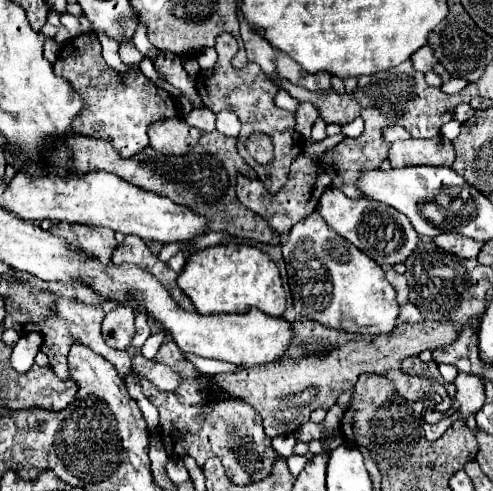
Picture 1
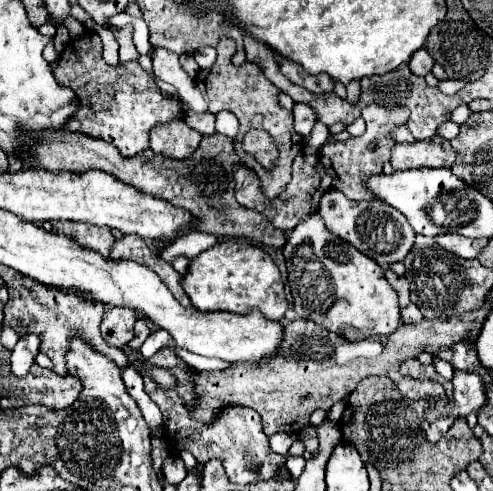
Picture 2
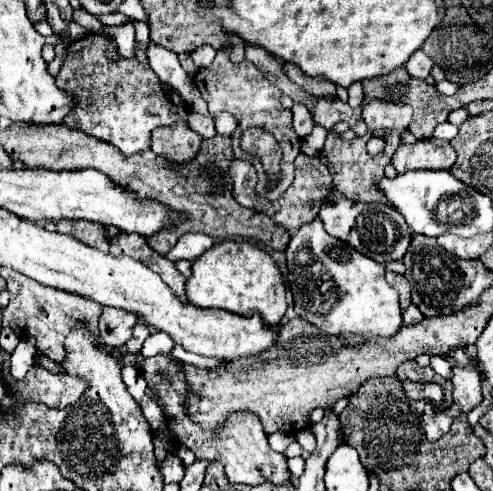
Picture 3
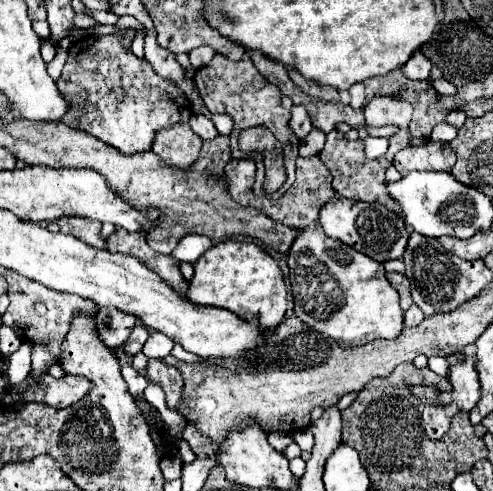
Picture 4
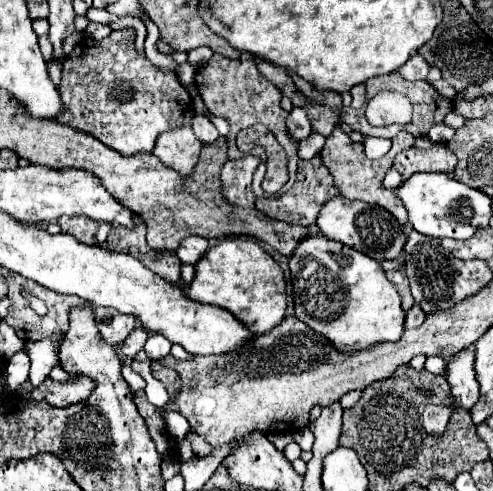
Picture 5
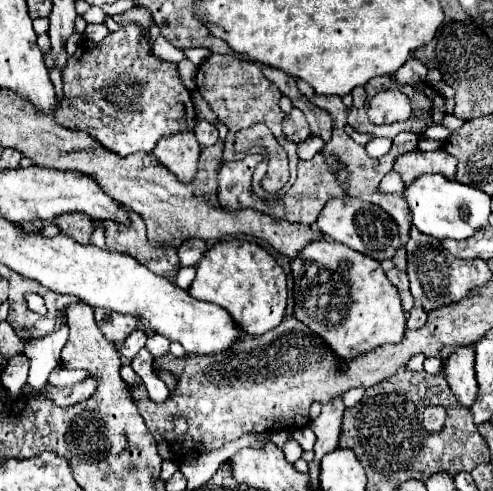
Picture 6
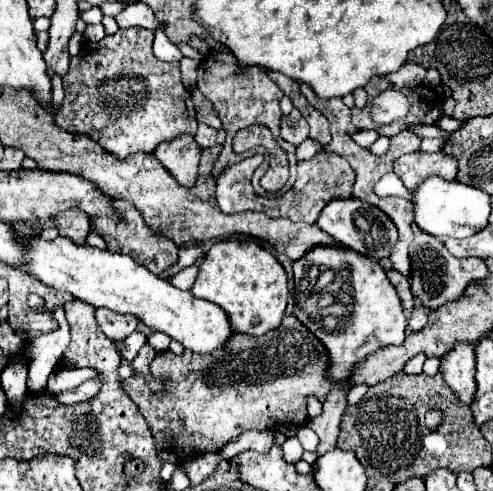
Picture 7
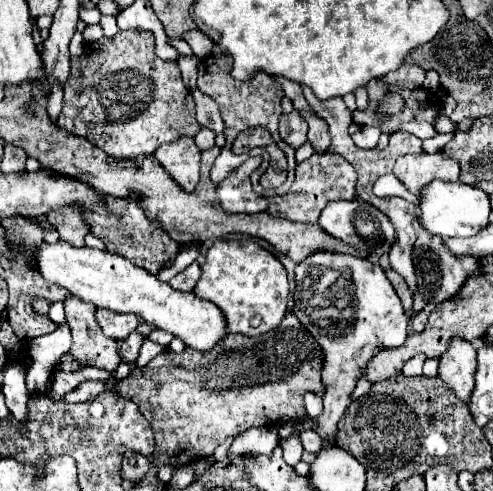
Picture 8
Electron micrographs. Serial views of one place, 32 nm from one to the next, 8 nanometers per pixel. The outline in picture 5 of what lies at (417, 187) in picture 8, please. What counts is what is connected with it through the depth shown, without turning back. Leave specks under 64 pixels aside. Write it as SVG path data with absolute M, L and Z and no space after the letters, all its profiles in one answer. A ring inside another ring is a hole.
M436 144L430 150L408 148L408 150L400 152L394 160L394 168L402 174L402 180L408 180L408 176L412 176L416 172L452 174L456 162L458 162L456 156L444 144Z

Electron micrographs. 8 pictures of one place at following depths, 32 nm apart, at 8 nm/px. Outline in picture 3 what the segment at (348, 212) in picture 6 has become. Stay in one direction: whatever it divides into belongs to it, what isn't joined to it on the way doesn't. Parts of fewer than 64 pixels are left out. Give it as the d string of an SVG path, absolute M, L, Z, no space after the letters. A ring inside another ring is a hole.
M332 194L322 204L318 216L324 224L324 230L330 236L350 244L354 250L366 254L368 258L380 264L386 264L390 260L400 260L406 254L408 244L412 240L412 232L404 216L398 210L388 208L386 204L380 204L380 202L352 202L342 194Z

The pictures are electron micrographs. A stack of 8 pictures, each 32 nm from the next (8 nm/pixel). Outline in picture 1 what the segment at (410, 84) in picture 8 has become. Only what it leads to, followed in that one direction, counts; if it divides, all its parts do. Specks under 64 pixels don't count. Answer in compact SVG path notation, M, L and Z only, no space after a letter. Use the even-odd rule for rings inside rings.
M430 46L420 48L420 50L412 56L412 66L416 68L416 72L422 72L422 74L430 72L430 70L432 70L432 66L434 66L436 62L438 62L438 60L434 58L434 52L432 52L432 48L430 48Z

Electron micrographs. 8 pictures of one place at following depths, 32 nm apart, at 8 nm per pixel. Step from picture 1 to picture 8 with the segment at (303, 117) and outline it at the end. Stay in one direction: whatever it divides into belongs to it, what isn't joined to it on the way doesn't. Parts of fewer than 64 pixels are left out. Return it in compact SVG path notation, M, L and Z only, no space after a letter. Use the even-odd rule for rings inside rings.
M292 110L290 114L282 114L282 116L280 116L278 132L280 132L280 138L282 138L284 142L288 142L288 146L300 148L300 146L306 142L308 124L304 122L304 118L300 116L298 110Z

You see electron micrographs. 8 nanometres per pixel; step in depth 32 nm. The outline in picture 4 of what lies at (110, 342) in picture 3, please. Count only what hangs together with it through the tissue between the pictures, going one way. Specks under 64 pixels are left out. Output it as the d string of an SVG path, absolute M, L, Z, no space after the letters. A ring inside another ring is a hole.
M100 308L96 310L96 326L104 344L118 348L128 340L132 328L136 326L136 316L116 312L116 308Z

